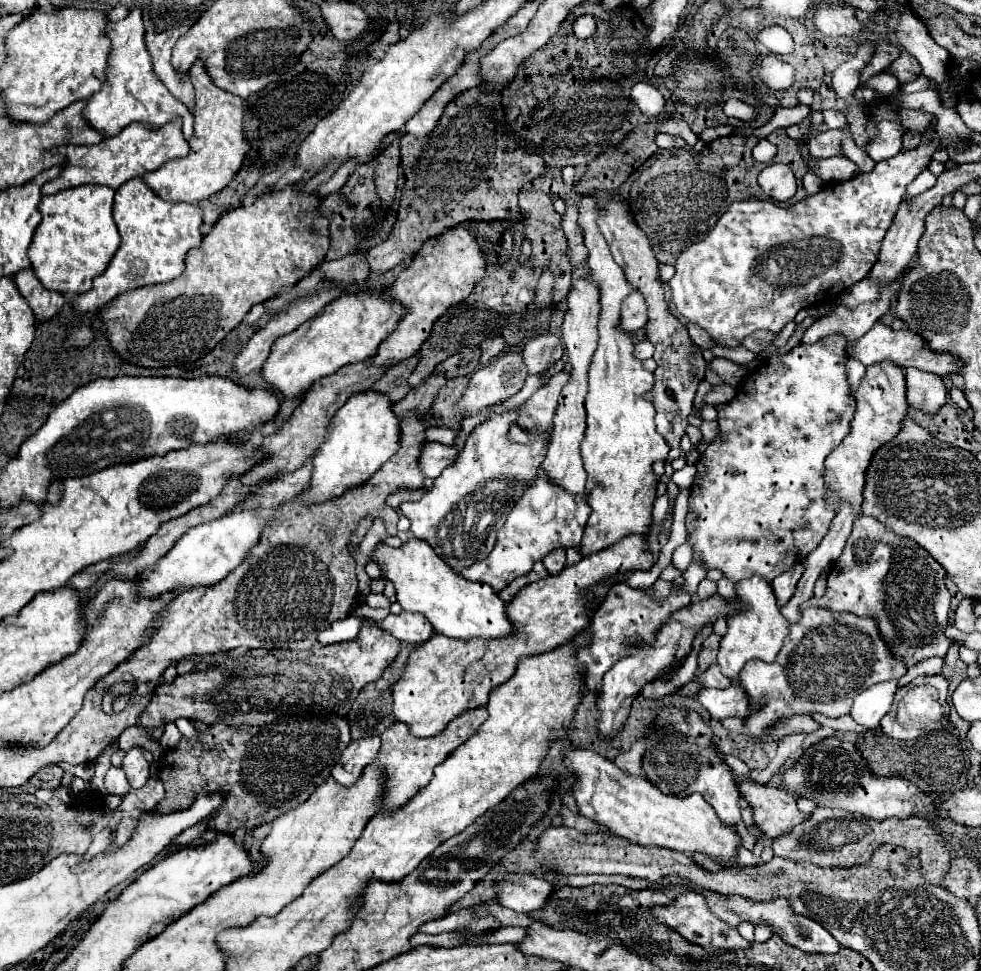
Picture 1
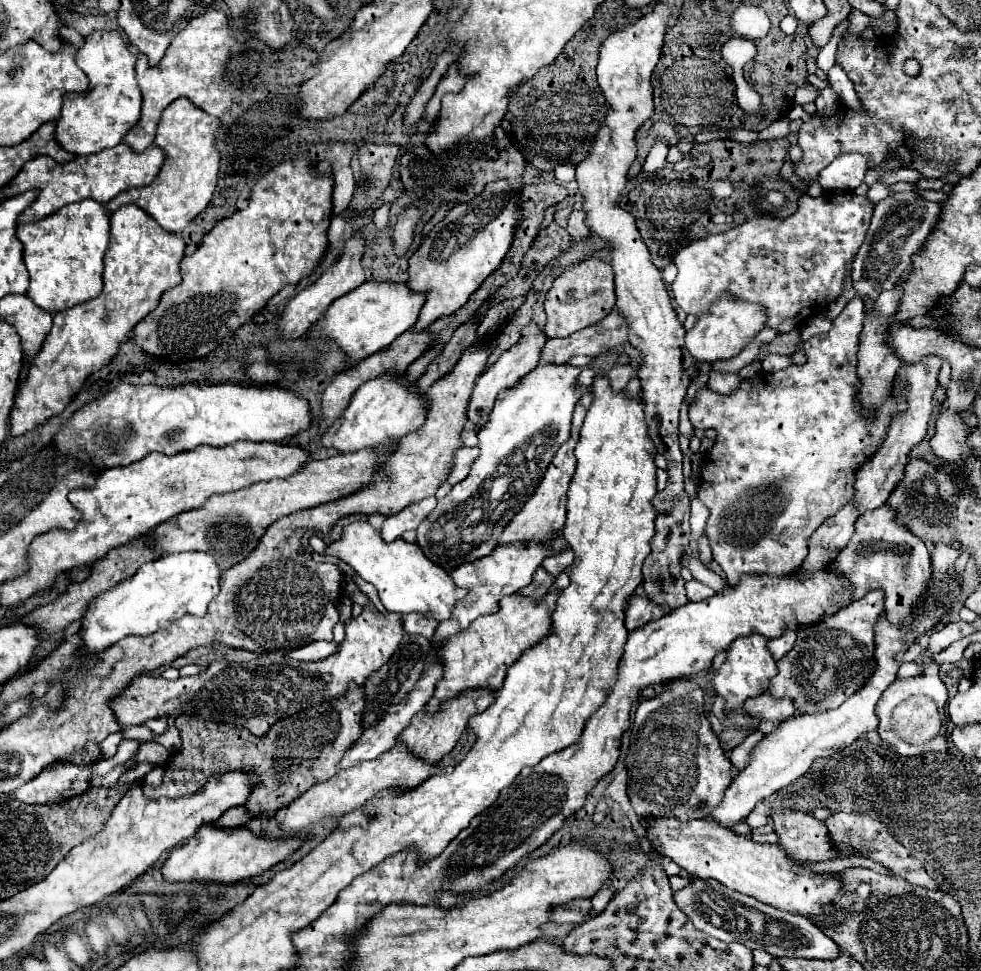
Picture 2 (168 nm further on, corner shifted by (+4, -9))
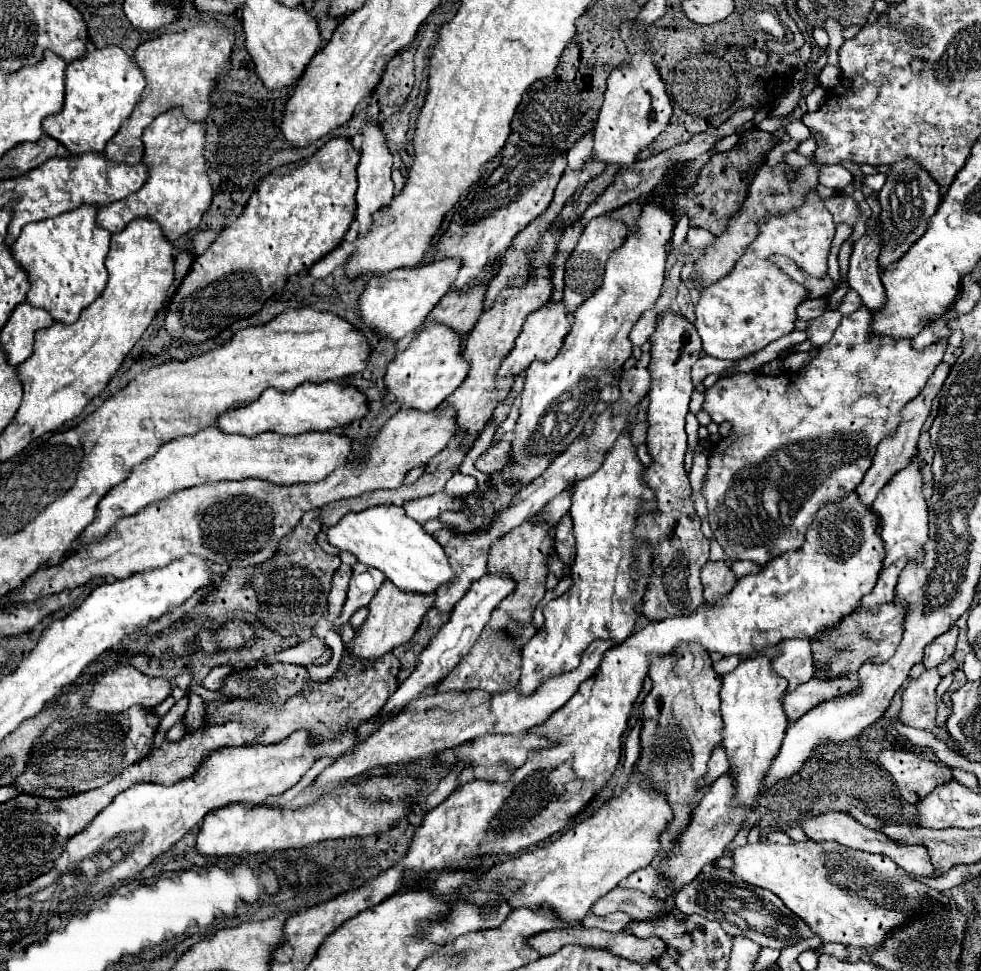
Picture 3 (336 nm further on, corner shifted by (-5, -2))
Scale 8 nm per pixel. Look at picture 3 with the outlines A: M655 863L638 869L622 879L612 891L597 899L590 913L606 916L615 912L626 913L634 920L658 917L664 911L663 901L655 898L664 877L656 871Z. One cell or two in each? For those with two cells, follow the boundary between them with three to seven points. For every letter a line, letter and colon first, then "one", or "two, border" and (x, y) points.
A: two, border (618, 886), (637, 888), (654, 898)

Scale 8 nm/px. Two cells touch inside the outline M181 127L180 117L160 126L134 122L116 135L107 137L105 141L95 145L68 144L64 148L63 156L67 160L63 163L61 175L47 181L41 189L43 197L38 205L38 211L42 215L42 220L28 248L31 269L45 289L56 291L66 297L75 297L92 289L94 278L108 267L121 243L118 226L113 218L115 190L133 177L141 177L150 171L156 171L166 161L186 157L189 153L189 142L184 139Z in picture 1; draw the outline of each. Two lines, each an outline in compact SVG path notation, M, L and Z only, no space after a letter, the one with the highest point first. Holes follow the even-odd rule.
M180 117L160 126L134 122L95 145L68 144L64 148L63 156L67 160L63 163L63 171L59 177L43 185L42 196L87 184L105 185L116 190L133 177L156 171L166 161L186 157L189 153L189 142L184 139L181 127Z
M87 184L46 195L38 211L42 220L28 248L31 269L45 289L75 297L87 293L93 280L101 275L114 258L121 243L113 218L115 190L105 185Z

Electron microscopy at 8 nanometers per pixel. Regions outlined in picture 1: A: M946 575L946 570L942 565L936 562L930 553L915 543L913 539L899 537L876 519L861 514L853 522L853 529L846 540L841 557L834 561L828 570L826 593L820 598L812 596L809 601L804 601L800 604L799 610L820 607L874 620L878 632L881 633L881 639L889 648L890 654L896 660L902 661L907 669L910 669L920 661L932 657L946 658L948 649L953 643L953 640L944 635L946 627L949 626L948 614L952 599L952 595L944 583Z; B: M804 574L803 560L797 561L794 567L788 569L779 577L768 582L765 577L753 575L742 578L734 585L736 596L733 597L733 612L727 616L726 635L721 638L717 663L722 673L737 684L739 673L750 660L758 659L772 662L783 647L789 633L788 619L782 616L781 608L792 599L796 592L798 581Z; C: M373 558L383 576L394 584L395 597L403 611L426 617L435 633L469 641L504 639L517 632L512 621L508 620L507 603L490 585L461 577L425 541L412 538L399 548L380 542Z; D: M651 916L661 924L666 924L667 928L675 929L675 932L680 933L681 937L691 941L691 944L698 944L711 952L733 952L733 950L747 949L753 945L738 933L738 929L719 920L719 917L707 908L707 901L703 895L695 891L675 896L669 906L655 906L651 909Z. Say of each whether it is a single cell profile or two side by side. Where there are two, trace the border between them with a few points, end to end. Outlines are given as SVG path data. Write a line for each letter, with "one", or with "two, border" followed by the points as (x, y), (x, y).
A: one
B: two, border (771, 582), (770, 588), (775, 597), (776, 604), (780, 608)
C: one
D: one

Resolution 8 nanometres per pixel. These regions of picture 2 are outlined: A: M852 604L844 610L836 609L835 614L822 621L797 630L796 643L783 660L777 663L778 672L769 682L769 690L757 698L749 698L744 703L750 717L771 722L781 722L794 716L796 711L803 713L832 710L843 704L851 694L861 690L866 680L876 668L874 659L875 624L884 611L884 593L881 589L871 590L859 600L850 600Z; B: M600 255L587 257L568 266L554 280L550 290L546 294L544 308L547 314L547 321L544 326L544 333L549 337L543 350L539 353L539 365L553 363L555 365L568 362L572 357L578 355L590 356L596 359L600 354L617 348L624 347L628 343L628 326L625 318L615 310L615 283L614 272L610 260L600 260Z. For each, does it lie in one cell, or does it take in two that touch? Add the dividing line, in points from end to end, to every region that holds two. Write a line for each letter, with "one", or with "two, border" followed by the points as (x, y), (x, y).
A: two, border (767, 693), (776, 697), (789, 697), (794, 702), (797, 710)
B: two, border (614, 309), (591, 325), (587, 325), (582, 329), (559, 338), (549, 338)

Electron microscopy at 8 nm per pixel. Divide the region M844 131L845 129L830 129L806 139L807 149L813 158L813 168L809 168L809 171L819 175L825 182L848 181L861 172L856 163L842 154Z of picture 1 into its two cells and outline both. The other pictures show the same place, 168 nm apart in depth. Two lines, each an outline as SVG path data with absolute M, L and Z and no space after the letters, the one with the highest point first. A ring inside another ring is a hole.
M830 129L810 135L807 140L807 149L813 159L827 159L841 154L842 135L845 129Z
M842 153L832 158L813 159L813 168L809 168L809 171L819 175L825 182L848 181L861 172L860 167Z

